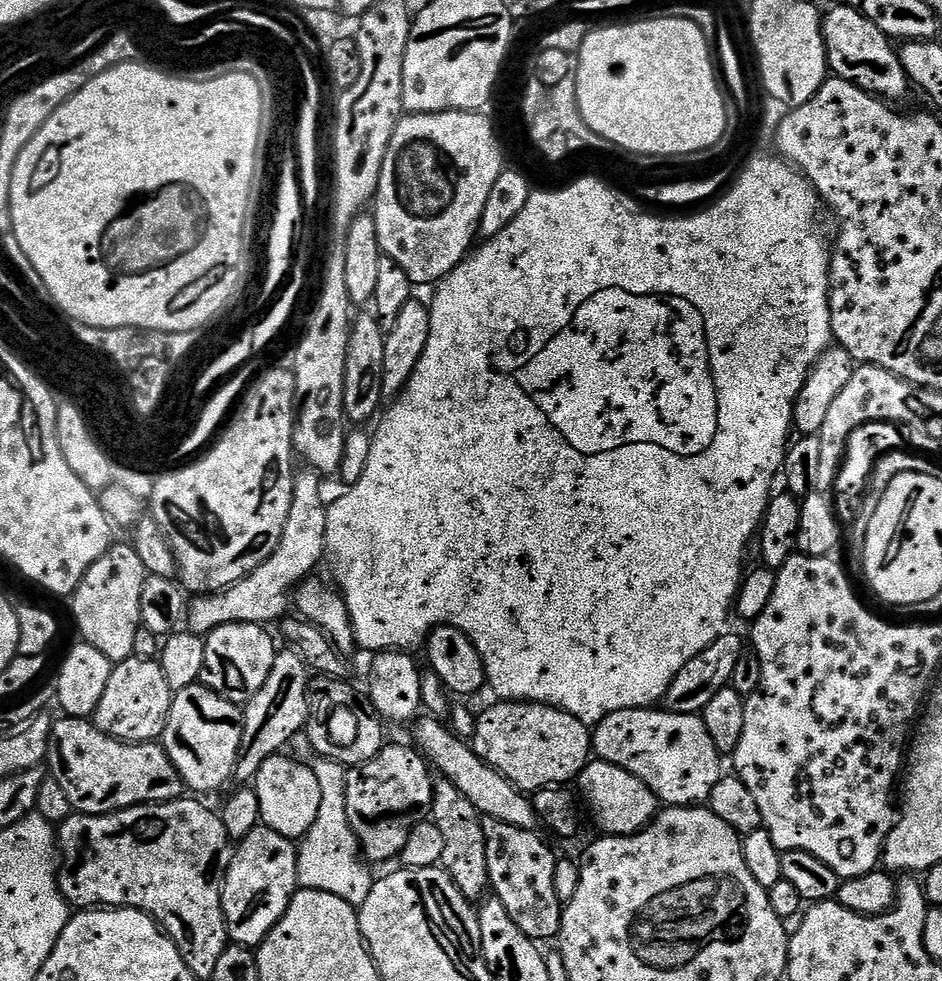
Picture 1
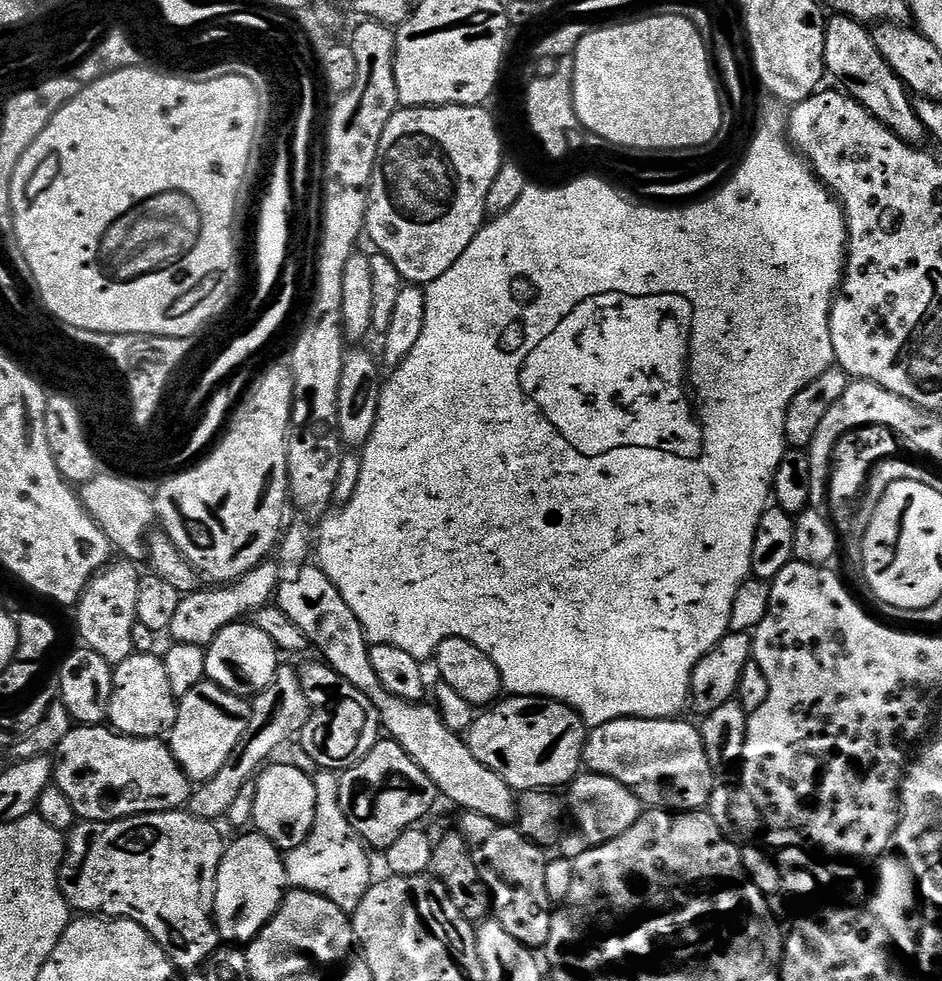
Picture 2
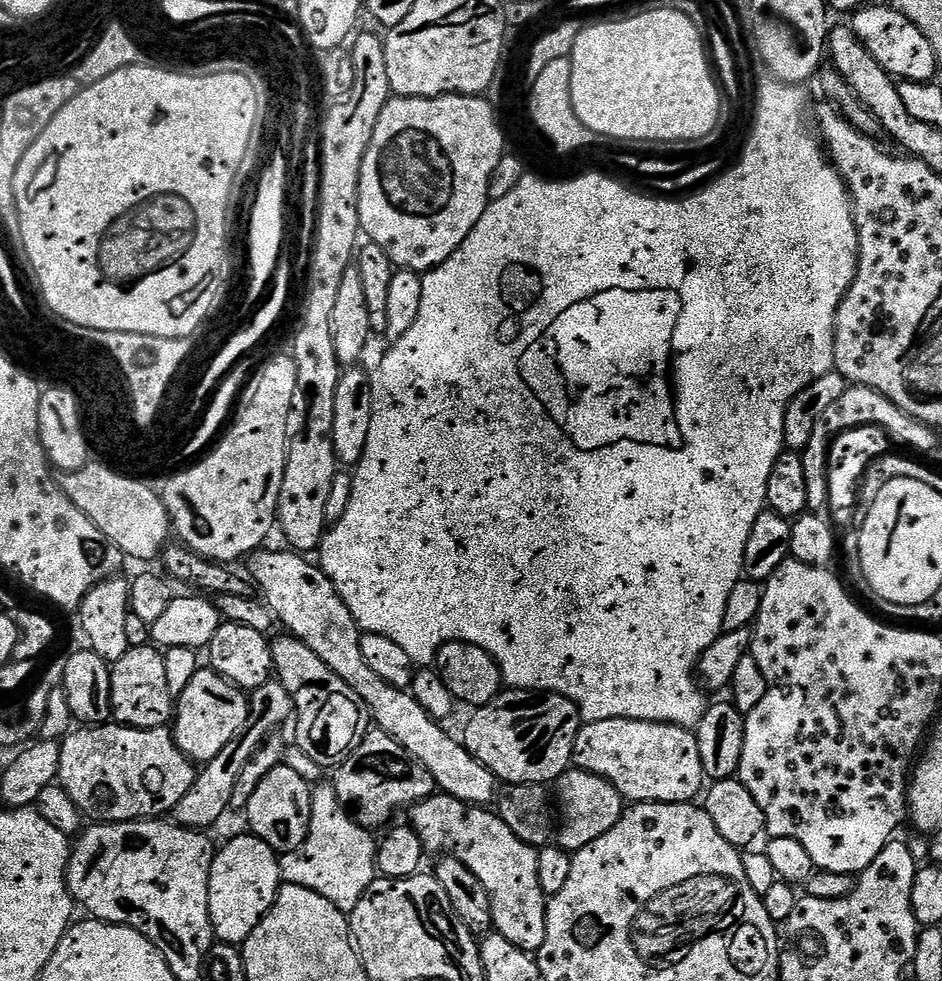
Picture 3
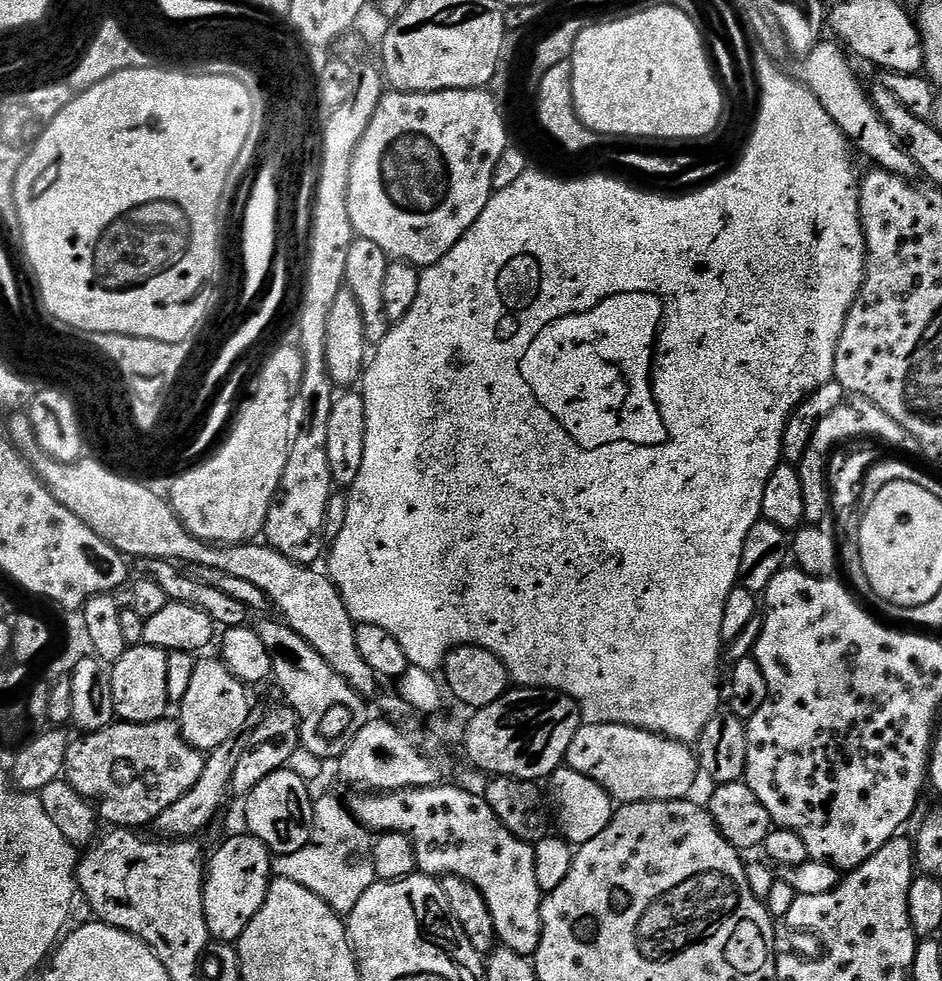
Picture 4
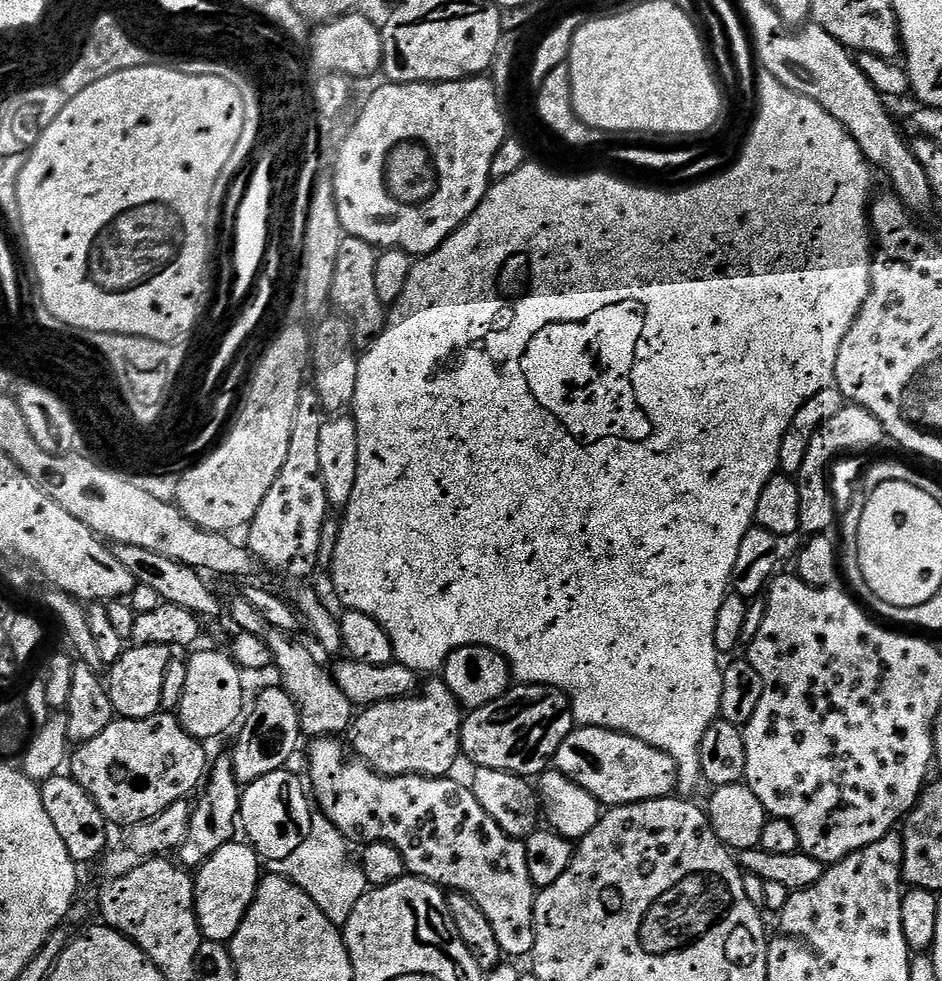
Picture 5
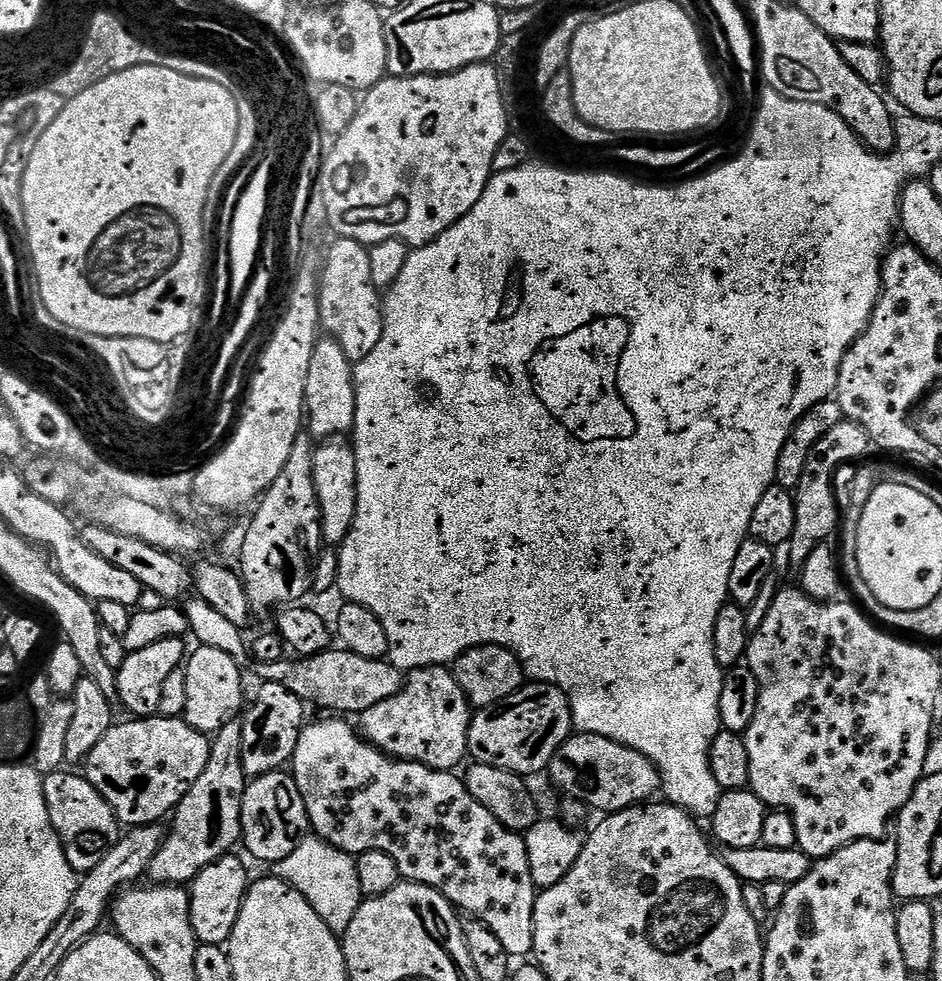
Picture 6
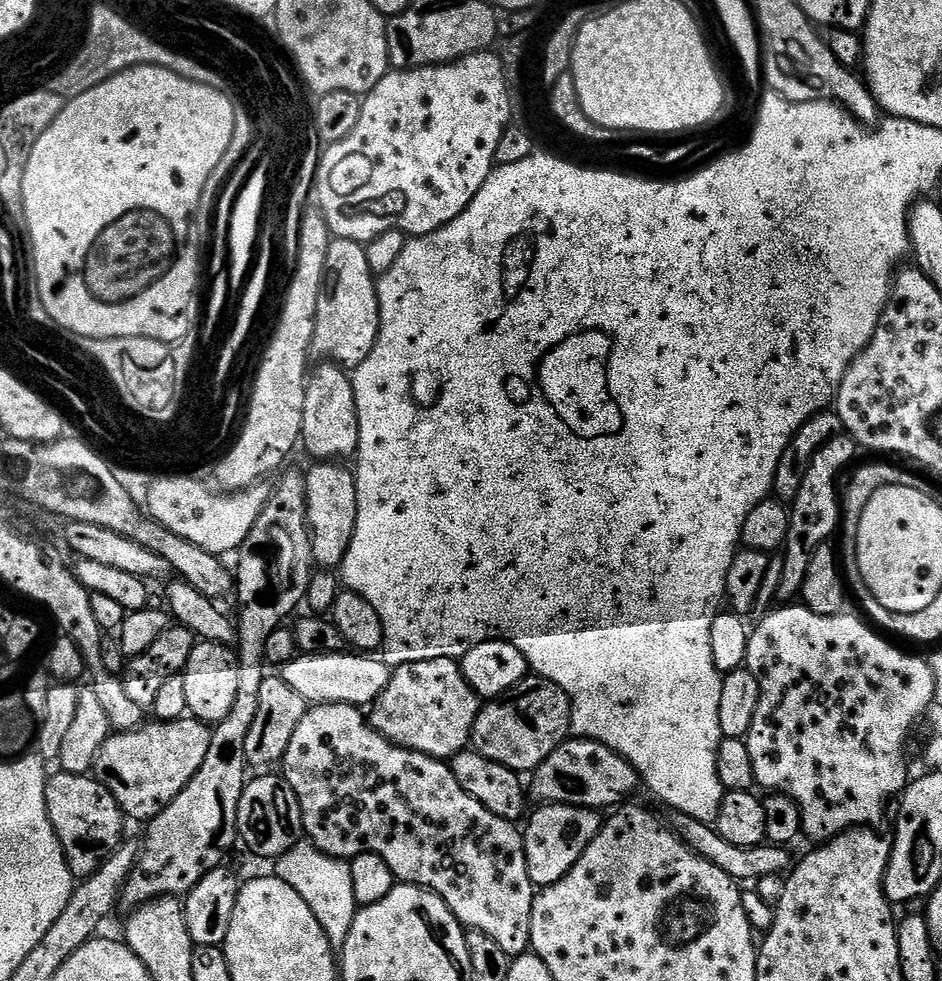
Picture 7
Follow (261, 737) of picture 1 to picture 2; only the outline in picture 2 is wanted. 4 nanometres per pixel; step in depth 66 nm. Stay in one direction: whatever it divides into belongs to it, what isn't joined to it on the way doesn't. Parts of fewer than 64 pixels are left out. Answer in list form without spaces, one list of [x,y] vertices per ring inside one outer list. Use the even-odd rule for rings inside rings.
[[[279,665],[272,680],[259,692],[252,704],[250,702],[244,733],[240,736],[238,746],[230,754],[222,768],[209,780],[203,781],[190,797],[190,810],[203,820],[219,821],[223,819],[231,803],[238,798],[238,791],[249,783],[263,767],[268,757],[281,743],[289,739],[290,728],[297,718],[305,711],[306,701],[301,690],[297,669]]]

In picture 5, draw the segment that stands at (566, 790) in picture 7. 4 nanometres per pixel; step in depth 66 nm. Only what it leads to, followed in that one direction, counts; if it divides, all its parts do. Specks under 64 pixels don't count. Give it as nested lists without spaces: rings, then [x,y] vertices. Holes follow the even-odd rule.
[[[573,727],[572,733],[565,738],[562,746],[558,746],[554,761],[555,771],[566,774],[570,782],[578,782],[586,794],[594,794],[594,798],[602,806],[621,808],[627,804],[637,804],[647,800],[657,800],[663,796],[671,796],[678,788],[678,773],[674,758],[657,748],[651,748],[646,742],[634,738],[630,734],[622,734],[605,728]]]

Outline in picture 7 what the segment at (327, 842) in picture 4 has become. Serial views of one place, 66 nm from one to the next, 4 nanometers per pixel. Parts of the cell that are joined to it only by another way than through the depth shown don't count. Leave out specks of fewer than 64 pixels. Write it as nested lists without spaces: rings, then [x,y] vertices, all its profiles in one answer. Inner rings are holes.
[[[301,842],[282,854],[274,866],[275,876],[286,882],[286,886],[294,886],[294,890],[302,894],[302,902],[314,910],[314,918],[322,922],[322,930],[326,930],[333,949],[343,949],[358,911],[354,898],[354,878],[350,878],[351,863],[336,856],[327,856],[310,842]]]

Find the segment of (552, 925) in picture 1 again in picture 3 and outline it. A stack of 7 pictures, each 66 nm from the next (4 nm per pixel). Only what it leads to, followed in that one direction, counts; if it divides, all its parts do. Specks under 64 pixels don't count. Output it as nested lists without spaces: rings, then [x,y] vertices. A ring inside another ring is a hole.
[[[433,794],[410,808],[410,827],[424,843],[429,857],[456,856],[486,890],[492,907],[492,927],[502,938],[514,942],[522,951],[539,953],[546,942],[546,897],[538,882],[538,852],[522,842],[495,811],[465,804],[447,794]]]

